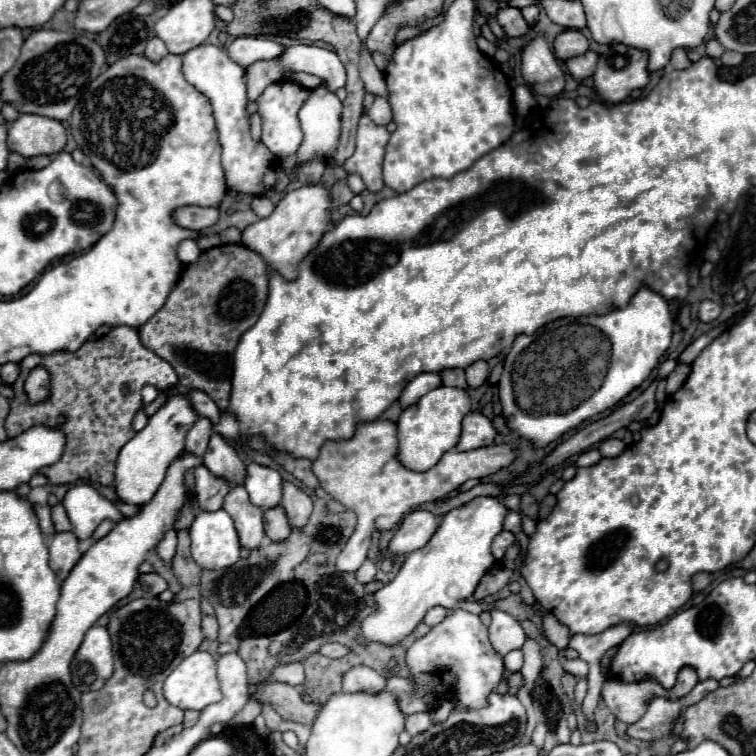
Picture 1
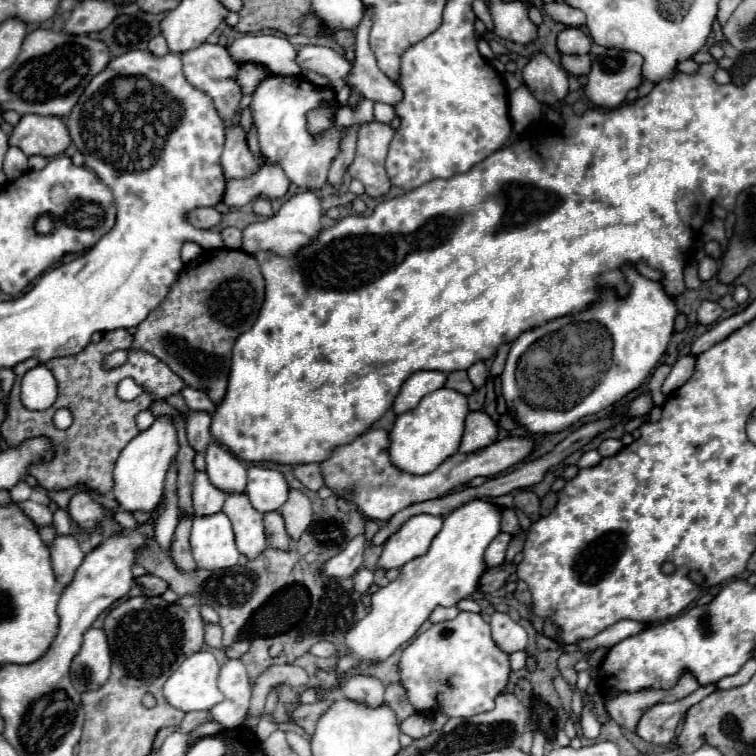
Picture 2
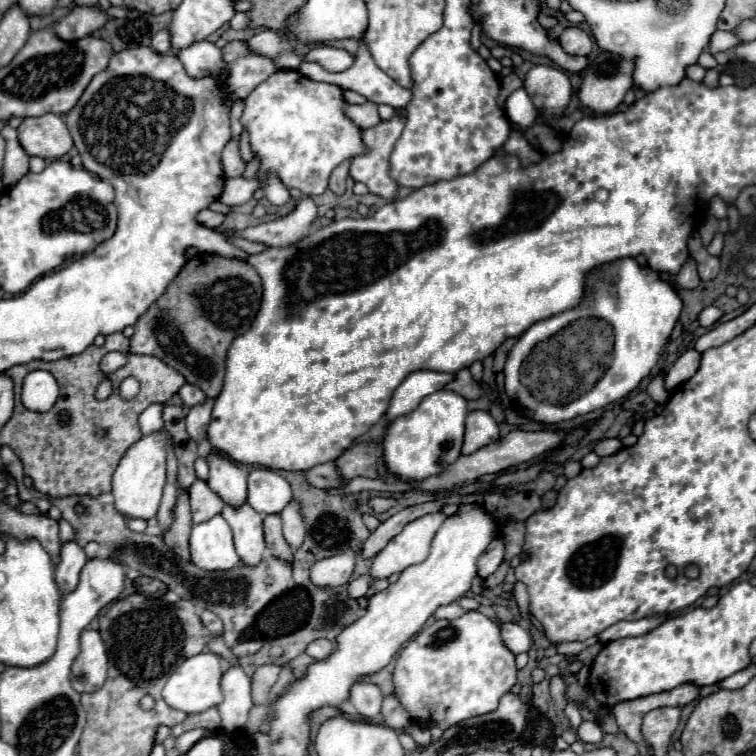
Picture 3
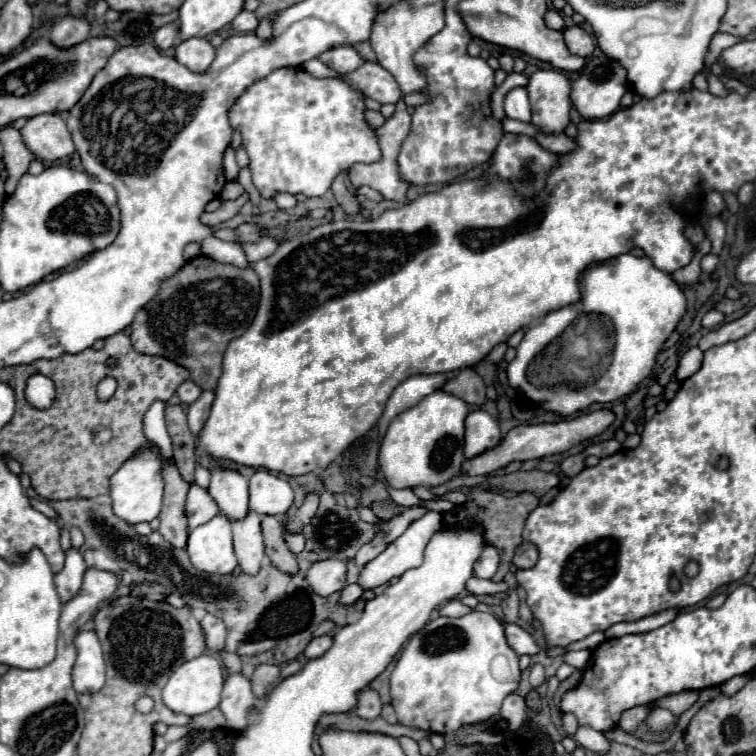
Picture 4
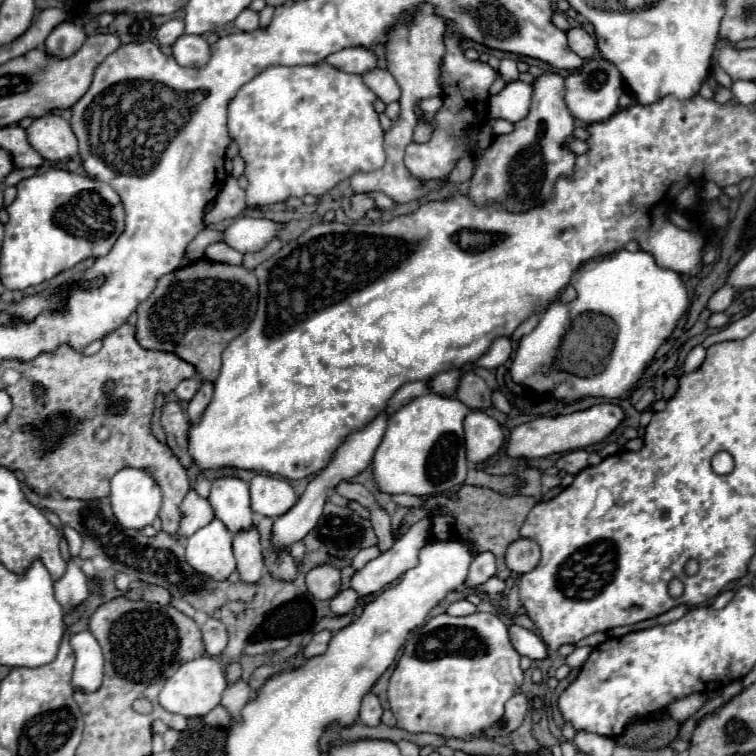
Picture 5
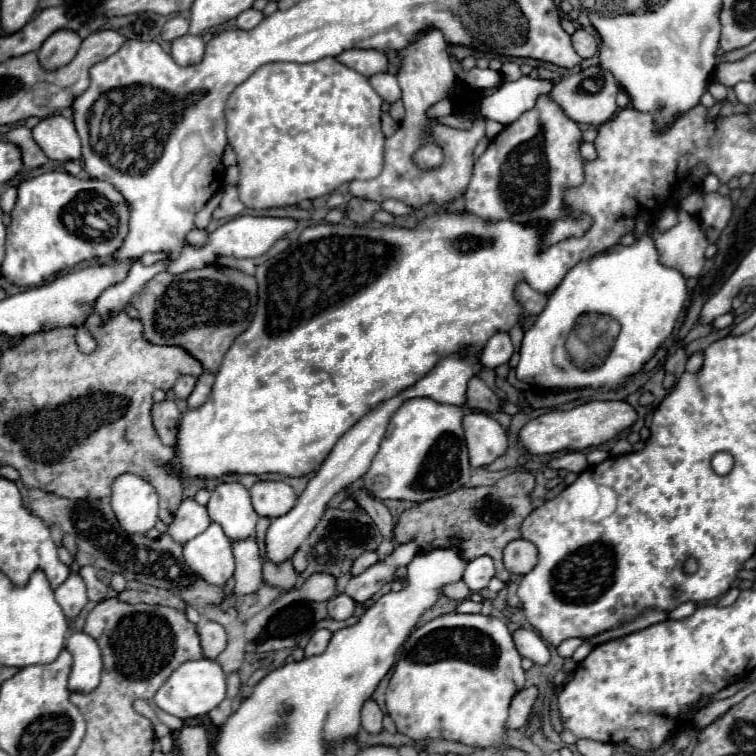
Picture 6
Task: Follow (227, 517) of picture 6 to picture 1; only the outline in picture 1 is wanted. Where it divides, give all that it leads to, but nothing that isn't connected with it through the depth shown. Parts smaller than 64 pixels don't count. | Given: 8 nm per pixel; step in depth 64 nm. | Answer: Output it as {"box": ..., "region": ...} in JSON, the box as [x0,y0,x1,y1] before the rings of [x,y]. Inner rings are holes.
{"box":[204,432,244,484],"region":[[[216,432],[210,438],[204,464],[214,476],[224,476],[226,480],[232,480],[232,484],[242,484],[244,480],[244,462],[240,460],[236,448]]]}

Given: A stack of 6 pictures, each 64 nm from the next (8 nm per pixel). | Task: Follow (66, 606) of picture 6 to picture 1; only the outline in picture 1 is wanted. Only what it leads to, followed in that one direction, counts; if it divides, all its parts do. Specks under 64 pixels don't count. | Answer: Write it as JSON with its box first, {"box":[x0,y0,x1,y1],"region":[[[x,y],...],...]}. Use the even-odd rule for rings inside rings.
{"box":[48,532,82,580],"region":[[[56,532],[48,542],[50,550],[50,568],[58,574],[60,580],[68,576],[82,552],[78,550],[78,538],[72,532]]]}

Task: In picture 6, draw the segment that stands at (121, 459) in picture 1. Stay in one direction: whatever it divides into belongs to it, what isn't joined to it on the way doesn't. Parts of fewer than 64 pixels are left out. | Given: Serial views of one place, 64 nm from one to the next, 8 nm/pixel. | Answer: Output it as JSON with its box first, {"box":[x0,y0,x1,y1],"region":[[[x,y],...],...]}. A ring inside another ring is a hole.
{"box":[112,474,158,534],"region":[[[120,474],[112,484],[112,510],[126,532],[146,534],[158,522],[158,492],[138,474]]]}

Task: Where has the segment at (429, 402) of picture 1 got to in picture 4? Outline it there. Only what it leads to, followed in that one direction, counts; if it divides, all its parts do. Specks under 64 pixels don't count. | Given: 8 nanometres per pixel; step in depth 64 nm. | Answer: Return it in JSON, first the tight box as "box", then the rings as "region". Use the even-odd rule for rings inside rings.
{"box":[380,390,468,488],"region":[[[436,390],[422,398],[414,408],[398,414],[380,446],[380,466],[392,488],[440,486],[462,474],[464,462],[464,418],[468,404],[444,390]]]}

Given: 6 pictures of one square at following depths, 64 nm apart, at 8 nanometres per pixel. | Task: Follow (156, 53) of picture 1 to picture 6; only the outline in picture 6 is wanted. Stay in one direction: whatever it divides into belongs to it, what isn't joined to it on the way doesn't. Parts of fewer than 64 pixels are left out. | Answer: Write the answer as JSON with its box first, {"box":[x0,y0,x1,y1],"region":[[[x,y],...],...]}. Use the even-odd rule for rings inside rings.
{"box":[162,16,188,42],"region":[[[174,16],[174,18],[170,18],[170,20],[164,24],[164,28],[162,28],[162,38],[168,40],[168,42],[172,42],[172,40],[184,36],[186,32],[188,32],[188,20],[182,18],[182,16]]]}

